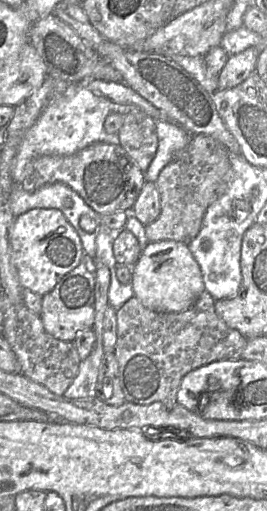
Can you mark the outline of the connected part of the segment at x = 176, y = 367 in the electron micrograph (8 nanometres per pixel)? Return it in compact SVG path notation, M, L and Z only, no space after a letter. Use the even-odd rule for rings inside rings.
M204 290L195 303L181 312L156 312L146 308L134 295L116 310L115 357L125 401L150 405L161 402L167 407L177 404L177 392L182 378L192 370L214 361L241 359L247 338L232 329L215 312L215 300Z

